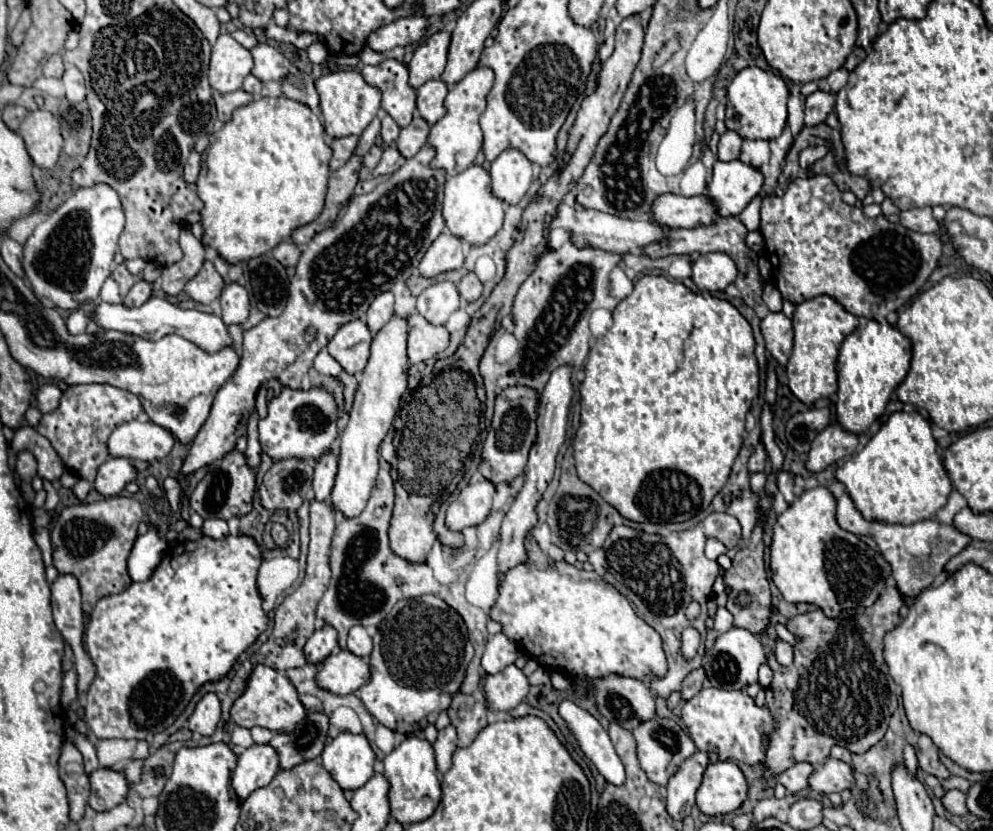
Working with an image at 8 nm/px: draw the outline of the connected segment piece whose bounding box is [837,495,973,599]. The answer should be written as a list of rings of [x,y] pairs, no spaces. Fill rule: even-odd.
[[[843,495],[837,501],[837,521],[845,531],[851,531],[855,535],[867,535],[879,545],[881,555],[891,565],[891,575],[897,581],[899,591],[909,599],[917,597],[923,589],[927,589],[935,581],[935,577],[945,569],[947,561],[955,557],[957,553],[961,553],[973,541],[969,535],[961,533],[957,527],[941,525],[935,519],[919,521],[913,525],[889,525],[881,521],[867,521],[855,509],[849,495]]]

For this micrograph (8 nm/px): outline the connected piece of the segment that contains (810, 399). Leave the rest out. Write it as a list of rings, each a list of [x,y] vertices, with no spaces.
[[[827,295],[813,297],[795,307],[793,313],[793,353],[785,369],[789,377],[789,389],[805,405],[813,405],[819,399],[831,397],[837,391],[837,353],[847,335],[857,329],[855,315],[845,311],[841,303]]]

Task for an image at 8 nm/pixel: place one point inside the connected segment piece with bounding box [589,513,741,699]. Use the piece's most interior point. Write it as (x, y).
(660, 575)

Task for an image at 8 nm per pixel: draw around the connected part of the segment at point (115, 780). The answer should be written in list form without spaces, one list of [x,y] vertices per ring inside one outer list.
[[[95,769],[89,775],[89,781],[91,781],[89,805],[95,811],[109,811],[121,805],[129,793],[129,781],[123,771]]]

